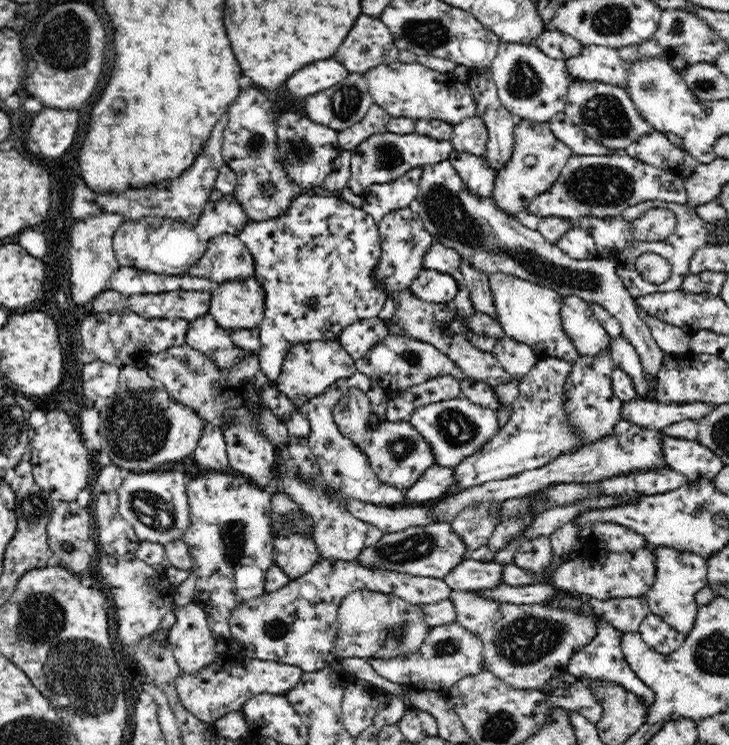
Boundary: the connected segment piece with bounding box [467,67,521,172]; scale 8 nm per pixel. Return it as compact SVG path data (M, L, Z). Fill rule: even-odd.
M469 68L469 82L467 85L474 94L474 101L476 101L476 105L478 106L477 116L482 118L486 129L488 129L485 159L495 172L500 172L502 168L506 168L506 164L508 164L510 160L512 160L512 156L514 156L514 132L516 126L520 124L521 119L502 107L502 102L500 101L500 97L498 97L498 88L492 78L490 68Z

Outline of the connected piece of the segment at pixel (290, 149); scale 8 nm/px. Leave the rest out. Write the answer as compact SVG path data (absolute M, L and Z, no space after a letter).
M280 112L276 117L276 160L288 179L305 191L314 192L334 170L334 162L342 154L338 132L316 124L300 112Z

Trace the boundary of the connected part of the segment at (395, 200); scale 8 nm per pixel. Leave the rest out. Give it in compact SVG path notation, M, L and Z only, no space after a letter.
M412 168L384 184L370 184L361 192L361 209L380 222L391 212L406 208L419 195L421 168Z

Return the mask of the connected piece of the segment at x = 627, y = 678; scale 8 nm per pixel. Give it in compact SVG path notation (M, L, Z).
M608 622L598 624L598 634L594 636L594 640L582 648L580 652L573 655L569 661L567 672L573 674L576 678L587 680L599 680L599 682L615 682L624 687L626 690L641 696L641 700L646 702L648 707L651 707L655 694L654 691L628 666L624 654L622 653L622 636L620 631L612 627Z

